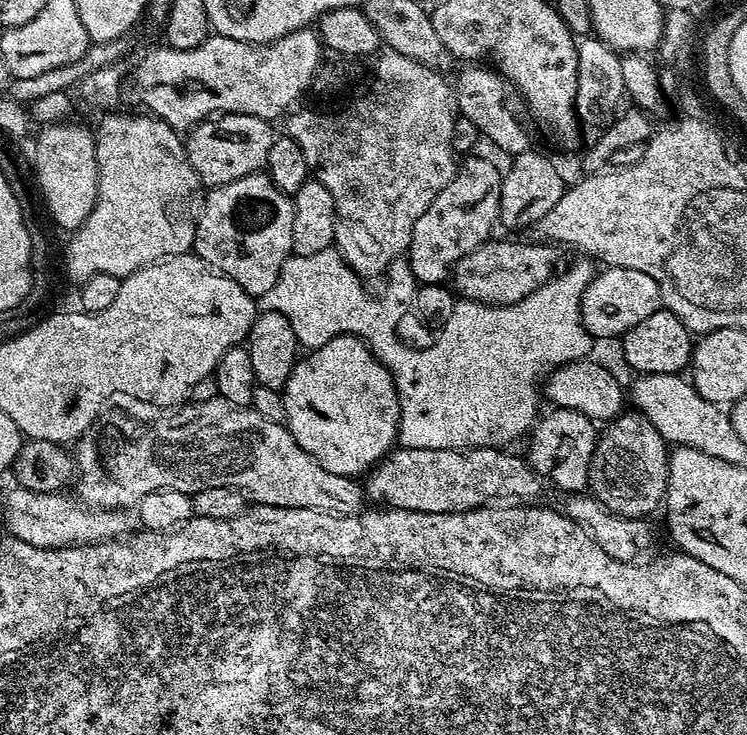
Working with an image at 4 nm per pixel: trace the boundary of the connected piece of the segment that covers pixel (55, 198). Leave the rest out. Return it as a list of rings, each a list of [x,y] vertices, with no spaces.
[[[73,122],[46,124],[36,136],[32,164],[36,167],[36,184],[44,195],[44,204],[52,220],[60,228],[75,230],[86,222],[96,205],[100,167],[96,157],[96,138],[93,129]]]

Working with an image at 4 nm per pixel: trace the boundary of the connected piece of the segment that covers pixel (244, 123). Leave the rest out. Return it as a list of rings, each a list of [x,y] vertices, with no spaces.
[[[233,112],[201,120],[186,136],[188,161],[190,166],[194,166],[201,185],[214,189],[238,178],[246,178],[246,174],[261,171],[268,163],[270,146],[274,139],[272,128],[273,125],[262,118]]]

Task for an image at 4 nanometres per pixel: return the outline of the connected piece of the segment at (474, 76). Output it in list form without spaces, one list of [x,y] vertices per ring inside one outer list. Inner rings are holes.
[[[464,66],[454,80],[454,108],[461,116],[470,119],[477,127],[479,135],[490,143],[497,144],[504,152],[515,154],[529,151],[528,132],[524,124],[512,113],[508,105],[509,85],[503,76],[486,66]]]

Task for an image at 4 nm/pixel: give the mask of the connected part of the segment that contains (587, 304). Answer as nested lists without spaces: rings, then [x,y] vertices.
[[[604,266],[593,275],[582,294],[581,322],[597,341],[608,340],[611,336],[620,338],[634,326],[638,326],[638,322],[650,318],[650,314],[661,311],[661,308],[658,282],[654,282],[650,274],[642,274],[642,270]]]

